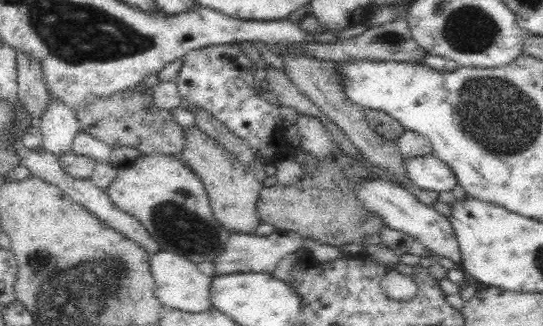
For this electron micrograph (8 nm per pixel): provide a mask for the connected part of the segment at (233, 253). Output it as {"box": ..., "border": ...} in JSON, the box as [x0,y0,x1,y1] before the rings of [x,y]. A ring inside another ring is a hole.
{"box":[212,231,306,275],"border":[[[275,231],[270,235],[253,235],[246,233],[234,233],[229,237],[229,243],[224,247],[220,257],[212,262],[216,268],[216,275],[230,273],[268,273],[273,275],[279,261],[284,256],[297,257],[303,253],[306,239],[299,234],[290,231]]]}

